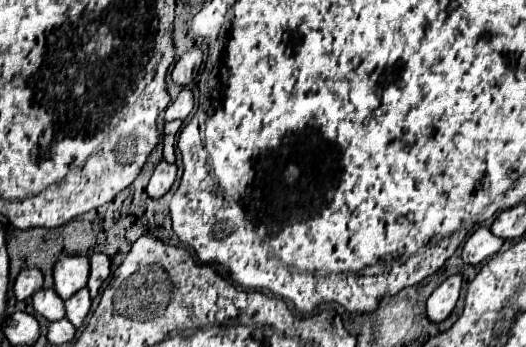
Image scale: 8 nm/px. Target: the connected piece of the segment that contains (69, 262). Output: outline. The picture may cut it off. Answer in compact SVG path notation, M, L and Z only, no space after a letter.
M62 256L54 264L54 282L56 292L62 300L68 300L72 294L82 290L88 284L90 260L88 256Z

